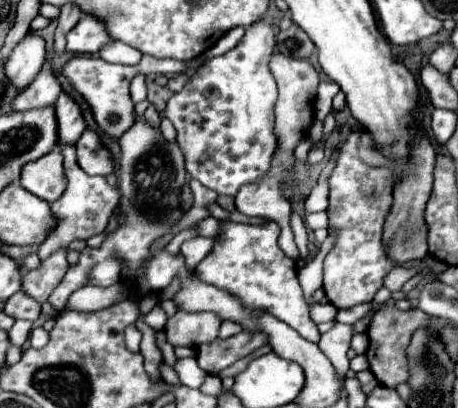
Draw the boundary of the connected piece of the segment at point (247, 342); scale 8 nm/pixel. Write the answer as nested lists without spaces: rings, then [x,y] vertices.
[[[243,330],[231,338],[215,338],[197,348],[197,362],[207,374],[219,374],[233,362],[249,356],[253,350],[267,344],[267,334]]]

